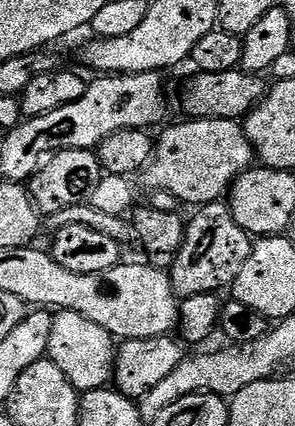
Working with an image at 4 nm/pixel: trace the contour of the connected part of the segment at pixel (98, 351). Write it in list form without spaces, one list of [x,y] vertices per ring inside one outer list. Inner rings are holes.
[[[58,311],[53,317],[53,329],[49,339],[48,359],[54,360],[67,374],[71,386],[75,386],[78,393],[84,394],[91,390],[99,390],[106,387],[113,379],[113,363],[117,361],[117,348],[115,347],[115,338],[103,326],[98,326],[96,322],[91,322],[91,318],[83,318],[83,314],[74,312]]]

